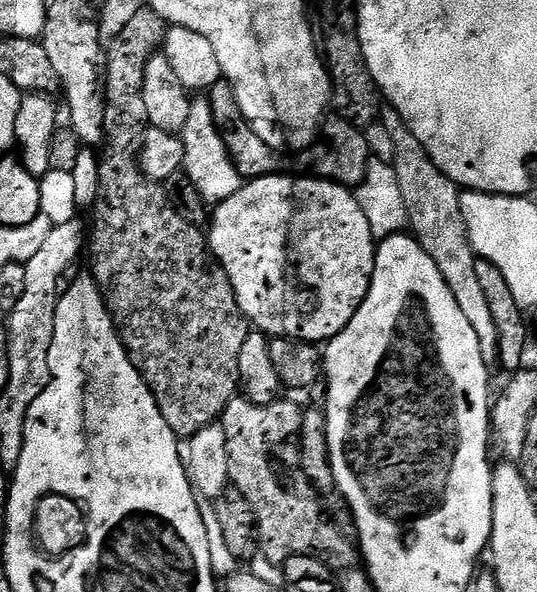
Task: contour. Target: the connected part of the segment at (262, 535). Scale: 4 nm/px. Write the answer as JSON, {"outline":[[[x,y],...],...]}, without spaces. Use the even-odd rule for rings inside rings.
{"outline":[[[242,397],[234,398],[221,416],[222,426],[227,429],[229,449],[229,473],[234,490],[240,491],[253,505],[255,520],[259,526],[259,549],[269,561],[283,565],[291,557],[311,557],[319,559],[336,573],[346,573],[360,562],[361,555],[356,544],[338,531],[331,522],[322,498],[309,481],[301,461],[299,434],[303,425],[304,408],[298,407],[291,397],[280,397],[273,405],[253,405],[253,401]]]}

